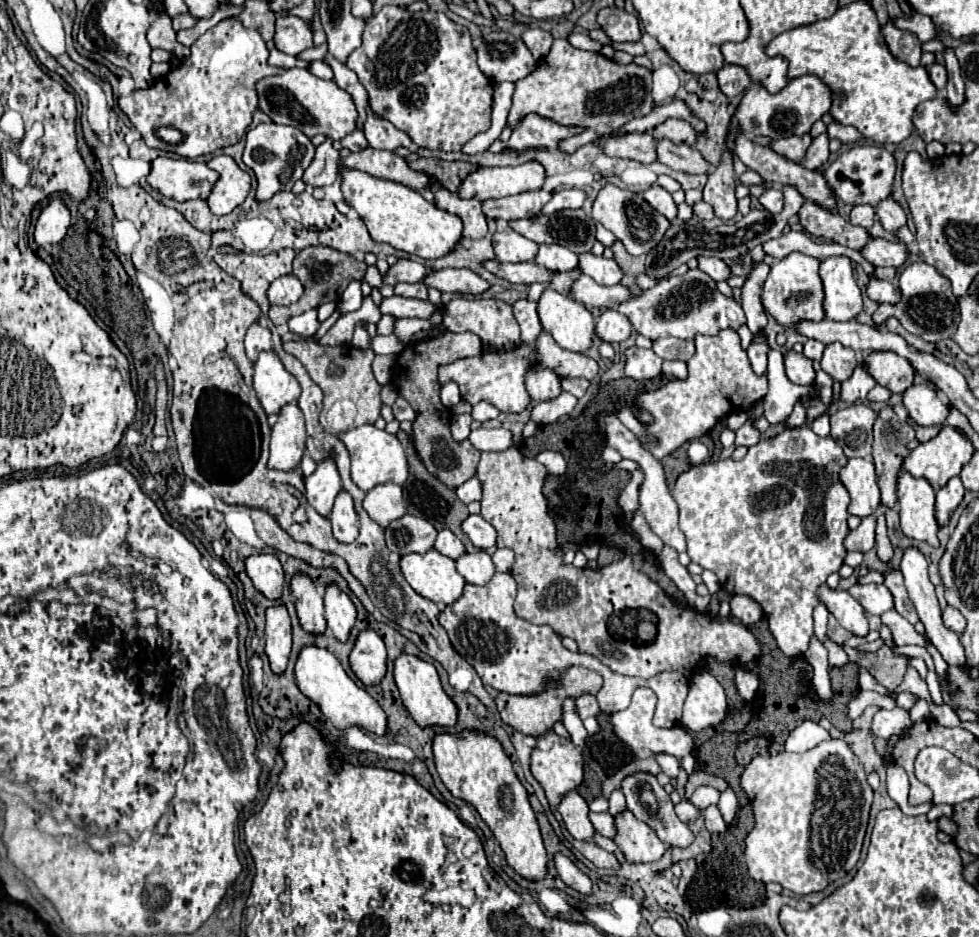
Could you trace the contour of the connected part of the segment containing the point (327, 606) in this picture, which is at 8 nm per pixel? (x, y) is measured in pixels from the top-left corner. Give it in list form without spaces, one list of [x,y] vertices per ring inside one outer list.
[[[336,583],[326,585],[324,593],[324,617],[328,623],[328,629],[338,641],[346,641],[350,635],[350,629],[356,621],[356,607],[352,599],[338,589]]]

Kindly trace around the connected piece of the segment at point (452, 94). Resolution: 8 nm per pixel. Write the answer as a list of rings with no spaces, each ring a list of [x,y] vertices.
[[[396,5],[382,7],[366,21],[362,45],[348,57],[348,67],[368,91],[372,111],[394,123],[394,127],[404,131],[418,147],[460,151],[466,141],[490,127],[494,83],[478,69],[468,29],[450,21],[444,13],[412,13]]]

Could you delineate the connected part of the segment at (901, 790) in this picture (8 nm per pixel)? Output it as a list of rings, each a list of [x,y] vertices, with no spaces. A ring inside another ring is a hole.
[[[890,765],[888,767],[888,795],[898,803],[898,807],[908,813],[908,815],[920,815],[920,813],[928,813],[933,806],[932,802],[918,805],[918,807],[910,807],[908,805],[908,777],[906,771],[898,765]]]

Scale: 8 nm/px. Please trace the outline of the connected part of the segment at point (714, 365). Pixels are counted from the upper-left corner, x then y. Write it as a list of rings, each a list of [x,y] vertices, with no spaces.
[[[720,331],[714,337],[698,335],[694,343],[696,355],[688,361],[686,381],[674,379],[656,391],[636,397],[636,405],[654,417],[654,423],[648,425],[648,431],[660,437],[660,445],[646,449],[652,451],[656,459],[670,455],[686,441],[704,437],[720,417],[736,411],[748,411],[756,399],[766,395],[766,377],[754,375],[748,355],[740,347],[740,337],[736,331]]]

